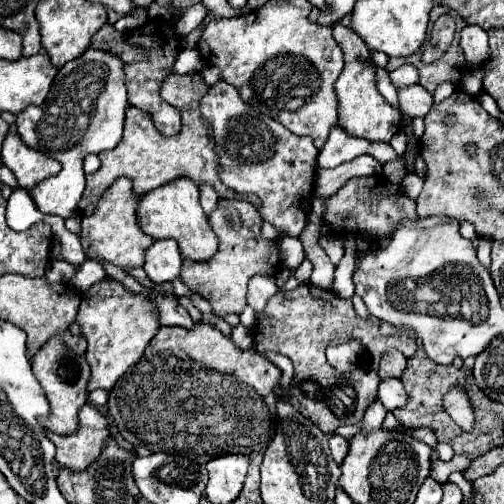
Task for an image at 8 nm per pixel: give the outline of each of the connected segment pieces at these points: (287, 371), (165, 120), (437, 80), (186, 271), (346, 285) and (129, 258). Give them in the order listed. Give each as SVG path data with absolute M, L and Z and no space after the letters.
M265 352L265 356L267 356L273 364L277 364L279 370L281 370L279 386L281 386L283 390L289 390L289 384L291 384L291 378L293 378L293 364L291 364L291 360L289 360L287 356L283 356L283 354L277 354L277 352Z
M151 20L151 22L143 24L141 28L125 32L125 40L127 40L127 44L131 44L135 48L145 48L145 52L147 52L145 60L129 62L129 64L123 66L125 68L125 84L127 84L127 92L129 92L129 104L137 106L139 110L143 110L147 114L151 114L153 124L161 134L165 134L165 136L177 134L181 130L181 110L167 104L159 96L163 80L167 76L171 76L171 72L175 72L173 64L177 60L179 46L183 46L179 34L175 32L173 22L169 22L169 20Z
M433 6L431 20L437 20L444 13L451 14L455 18L457 25L455 39L453 40L453 44L449 46L447 54L443 54L443 58L439 58L433 64L425 64L419 54L415 54L413 60L411 58L389 58L389 62L385 66L387 72L397 70L405 62L413 64L419 70L419 76L421 76L419 84L423 84L423 88L427 88L431 94L435 92L437 84L441 84L445 80L451 80L455 84L461 82L461 70L465 68L465 56L461 54L461 48L459 48L459 32L466 26L466 22L457 12L453 12L453 10L445 8L445 6Z
M219 198L217 208L209 214L209 224L217 232L219 238L219 250L213 258L205 262L195 262L189 258L183 258L181 274L179 278L183 284L191 290L201 294L205 300L211 302L213 310L219 316L225 314L241 314L245 308L245 294L247 294L247 282L255 274L267 274L277 272L279 268L279 250L277 242L271 242L261 236L261 216L257 208L247 200L229 200Z
M348 232L345 236L345 256L339 260L337 270L335 270L335 284L333 290L343 296L343 298L351 298L355 294L355 284L353 284L353 272L355 272L355 254L357 254L357 246L355 246L355 234Z
M119 178L115 180L107 192L97 202L97 208L93 214L83 216L81 222L81 232L79 240L85 250L87 258L99 258L101 262L109 262L115 266L127 266L127 268L139 268L145 262L145 250L153 244L153 238L147 236L135 216L135 208L139 204L139 196L133 194L131 190L131 180L129 178Z

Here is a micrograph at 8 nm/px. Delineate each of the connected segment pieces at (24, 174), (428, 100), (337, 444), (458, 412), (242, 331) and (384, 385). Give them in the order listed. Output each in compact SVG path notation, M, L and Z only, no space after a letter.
M9 132L5 136L1 160L17 176L23 188L33 188L41 180L55 176L61 170L61 164L57 160L29 148L19 136L19 132Z
M419 84L399 90L399 108L409 118L425 116L431 110L431 106L433 106L433 96L427 90L423 90Z
M333 434L333 436L329 438L329 448L331 448L331 456L333 456L333 460L335 460L337 464L341 464L343 458L347 456L347 452L349 452L349 442L347 442L343 436Z
M459 384L451 386L451 390L443 396L443 408L465 432L473 430L473 422L475 422L473 406L467 392Z
M237 324L237 328L231 328L231 340L235 346L249 350L251 348L251 334L247 334L247 328L243 324Z
M387 378L379 384L379 400L387 410L395 410L395 408L403 408L407 404L407 394L403 390L401 380L397 378Z

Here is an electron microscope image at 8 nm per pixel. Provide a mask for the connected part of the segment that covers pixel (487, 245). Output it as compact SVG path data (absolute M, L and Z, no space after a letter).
M479 238L479 246L477 246L477 258L479 262L489 270L489 264L491 264L491 258L489 258L489 250L491 250L491 238Z

